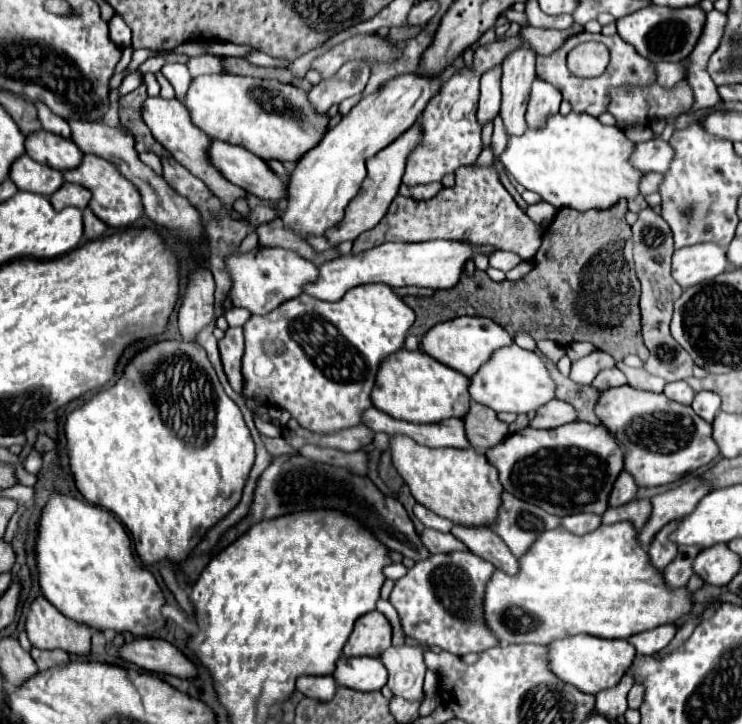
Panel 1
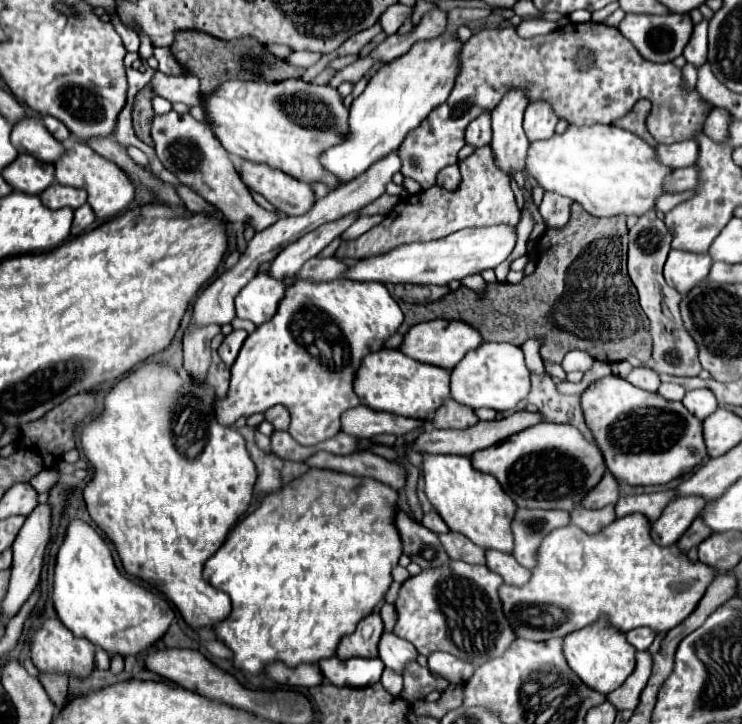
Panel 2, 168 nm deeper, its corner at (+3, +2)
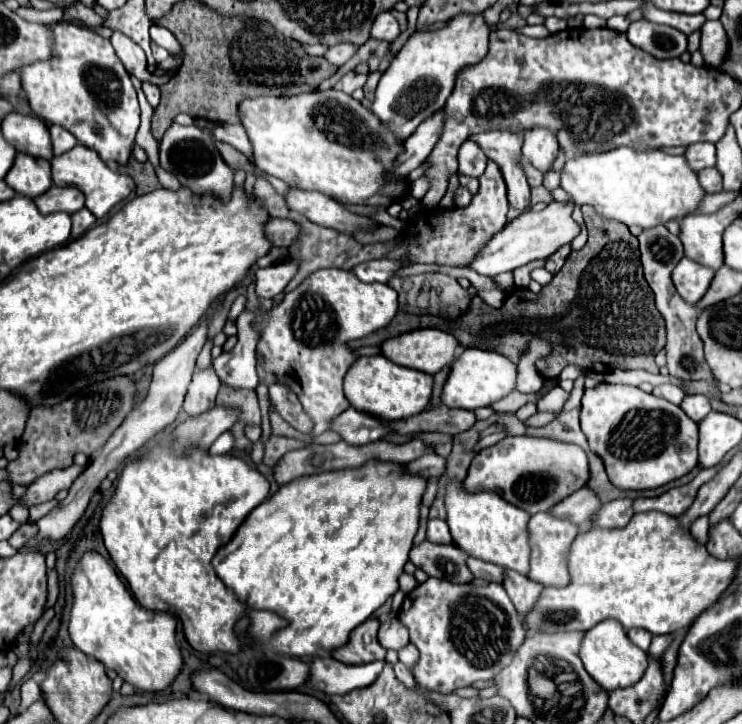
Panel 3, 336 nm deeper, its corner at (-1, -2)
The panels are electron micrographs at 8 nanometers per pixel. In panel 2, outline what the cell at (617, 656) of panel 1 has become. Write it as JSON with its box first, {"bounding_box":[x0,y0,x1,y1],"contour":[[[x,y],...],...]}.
{"bounding_box":[564,615,636,695],"contour":[[[606,615],[592,623],[592,627],[582,627],[564,637],[564,655],[570,669],[594,691],[608,695],[618,689],[636,667],[636,651],[626,643],[622,631],[614,631],[614,627],[606,627]]]}

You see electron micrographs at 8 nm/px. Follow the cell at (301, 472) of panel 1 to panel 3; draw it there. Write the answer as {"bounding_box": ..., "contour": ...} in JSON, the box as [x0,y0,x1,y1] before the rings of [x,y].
{"bounding_box":[410,541,472,583],"contour":[[[422,541],[418,547],[410,549],[410,561],[430,577],[450,579],[454,583],[472,579],[472,573],[466,567],[466,553],[454,543],[436,545]]]}

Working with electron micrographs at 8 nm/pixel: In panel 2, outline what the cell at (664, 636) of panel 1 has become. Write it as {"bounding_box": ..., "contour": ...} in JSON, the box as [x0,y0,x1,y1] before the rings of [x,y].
{"bounding_box":[626,627,656,651],"contour":[[[638,627],[638,629],[630,629],[626,633],[626,639],[630,645],[634,645],[638,651],[646,651],[650,647],[650,643],[654,641],[656,633],[648,627]]]}

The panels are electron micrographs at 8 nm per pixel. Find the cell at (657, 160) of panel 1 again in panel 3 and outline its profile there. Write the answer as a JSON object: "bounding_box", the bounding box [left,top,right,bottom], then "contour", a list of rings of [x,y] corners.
{"bounding_box":[686,143,716,173],"contour":[[[692,143],[686,147],[686,161],[698,173],[706,167],[716,165],[716,147],[714,143]]]}

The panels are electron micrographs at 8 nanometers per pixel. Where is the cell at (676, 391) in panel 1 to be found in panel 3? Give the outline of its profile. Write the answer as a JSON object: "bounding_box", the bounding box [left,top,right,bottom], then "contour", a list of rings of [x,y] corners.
{"bounding_box":[654,385,686,405],"contour":[[[658,385],[658,387],[654,387],[654,395],[662,397],[662,399],[674,403],[674,405],[680,405],[686,393],[680,387],[674,387],[674,385]]]}

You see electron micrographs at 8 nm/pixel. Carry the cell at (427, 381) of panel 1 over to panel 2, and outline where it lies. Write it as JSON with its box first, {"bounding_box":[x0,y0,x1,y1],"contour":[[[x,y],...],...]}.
{"bounding_box":[354,349,450,419],"contour":[[[382,349],[362,359],[358,379],[354,379],[354,391],[358,391],[362,405],[374,411],[426,419],[442,405],[446,397],[450,397],[450,375],[442,367],[410,359],[398,349]]]}

